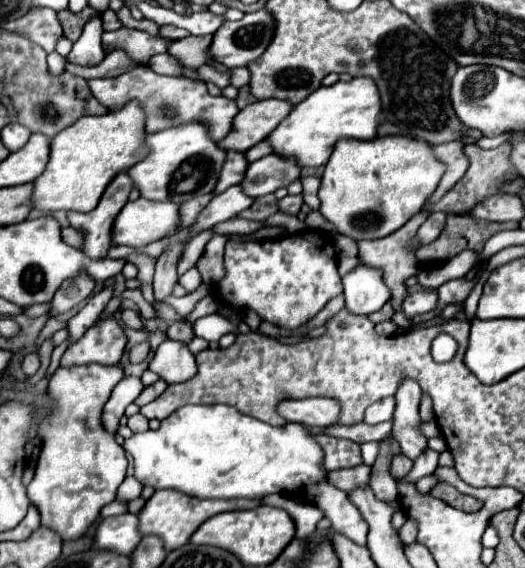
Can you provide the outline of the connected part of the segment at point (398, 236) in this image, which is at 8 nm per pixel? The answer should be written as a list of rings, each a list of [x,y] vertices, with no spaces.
[[[416,214],[416,218],[410,218],[400,230],[384,236],[384,238],[378,238],[378,240],[360,240],[358,242],[358,258],[362,264],[370,266],[370,268],[378,268],[382,270],[382,278],[390,290],[390,304],[394,308],[394,312],[400,312],[402,310],[402,302],[406,298],[406,280],[410,276],[416,276],[420,272],[420,264],[416,260],[414,254],[408,252],[408,238],[414,238],[416,236],[416,230],[420,228],[420,224],[426,220],[426,214]]]

